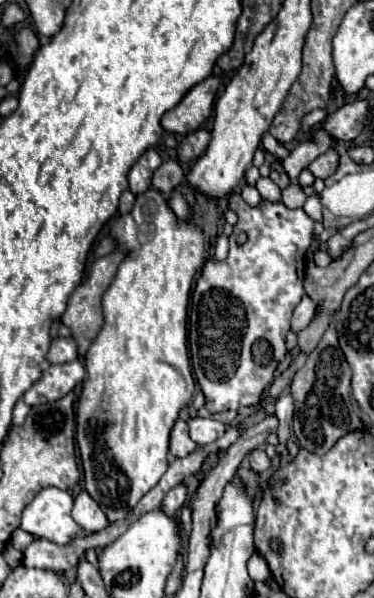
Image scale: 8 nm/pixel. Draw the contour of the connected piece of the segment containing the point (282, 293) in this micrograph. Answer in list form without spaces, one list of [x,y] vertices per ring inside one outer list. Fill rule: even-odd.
[[[241,194],[229,196],[229,210],[237,214],[237,224],[229,236],[229,256],[217,264],[205,264],[191,294],[189,306],[189,352],[193,372],[205,394],[205,408],[209,412],[239,410],[241,406],[257,406],[263,390],[271,386],[277,364],[285,358],[285,334],[295,306],[303,298],[305,252],[313,240],[313,220],[303,208],[289,210],[281,202],[261,200],[259,206],[249,206]],[[245,232],[247,242],[237,244],[237,236]]]

